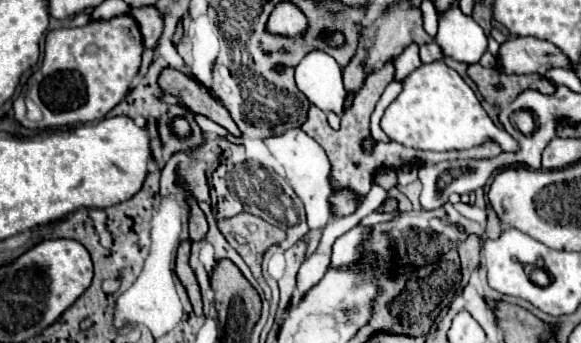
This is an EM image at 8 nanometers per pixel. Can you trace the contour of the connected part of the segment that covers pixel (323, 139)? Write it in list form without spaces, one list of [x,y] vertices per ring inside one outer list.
[[[388,61],[388,65],[384,65],[382,69],[378,69],[376,73],[370,73],[362,85],[362,89],[358,91],[358,95],[354,97],[352,105],[348,109],[344,109],[342,113],[342,123],[340,129],[334,131],[328,121],[324,111],[316,109],[314,105],[308,107],[308,117],[304,121],[304,125],[300,129],[304,129],[304,133],[308,133],[328,155],[330,165],[332,165],[332,189],[342,191],[350,191],[356,199],[358,205],[362,205],[366,193],[370,191],[372,185],[372,177],[376,175],[376,171],[380,169],[394,169],[398,171],[404,165],[422,165],[422,163],[438,163],[444,159],[486,159],[486,157],[494,157],[498,153],[498,149],[490,149],[490,143],[472,147],[472,149],[462,149],[462,151],[446,151],[446,153],[434,153],[434,151],[416,151],[416,149],[408,149],[400,143],[394,141],[374,141],[372,149],[366,149],[362,143],[370,139],[370,115],[374,113],[374,107],[382,95],[382,91],[386,89],[386,85],[394,79],[394,61]]]

